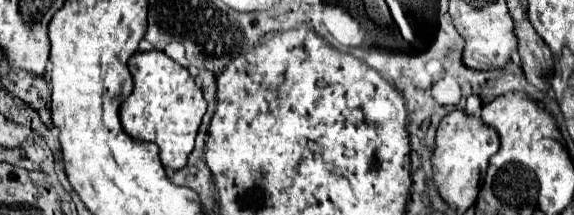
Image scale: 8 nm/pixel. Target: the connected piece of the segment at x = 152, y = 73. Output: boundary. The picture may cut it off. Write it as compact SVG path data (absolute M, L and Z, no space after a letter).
M136 52L128 60L134 78L132 94L120 106L120 122L124 132L140 142L154 142L160 148L164 168L180 170L194 148L198 126L206 112L206 100L190 72L168 58L164 52Z

